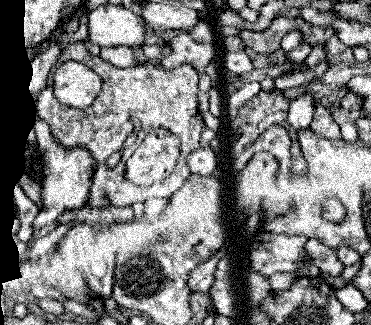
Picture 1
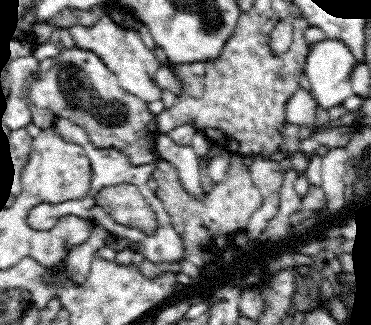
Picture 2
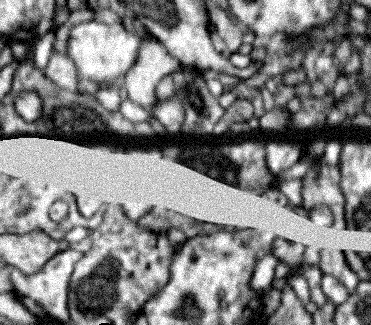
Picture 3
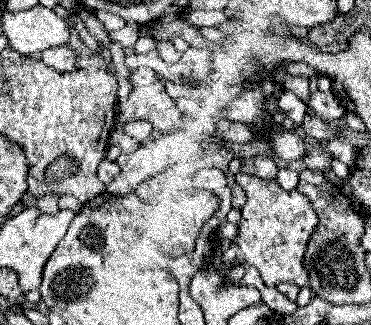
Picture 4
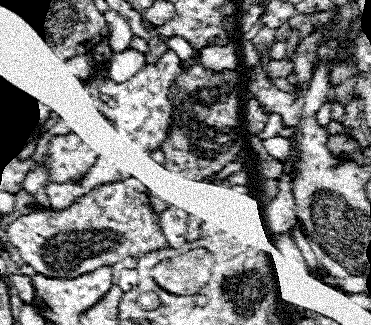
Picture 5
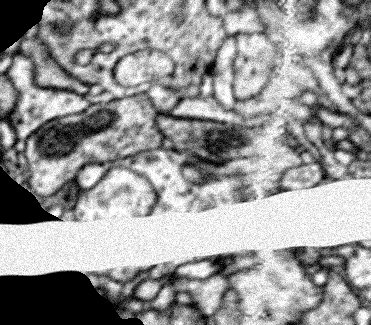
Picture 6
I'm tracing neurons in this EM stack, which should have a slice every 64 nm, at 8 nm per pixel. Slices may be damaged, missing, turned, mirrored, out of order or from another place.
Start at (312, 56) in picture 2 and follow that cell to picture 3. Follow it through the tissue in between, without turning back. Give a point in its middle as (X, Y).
(101, 52)

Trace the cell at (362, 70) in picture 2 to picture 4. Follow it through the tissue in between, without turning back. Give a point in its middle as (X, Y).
(23, 0)

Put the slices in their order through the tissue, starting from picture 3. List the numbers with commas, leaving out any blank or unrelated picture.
3, 5, 6, 1, 4, 2

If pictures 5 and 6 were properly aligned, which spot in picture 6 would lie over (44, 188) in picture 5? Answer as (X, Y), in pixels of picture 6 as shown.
(86, 195)

